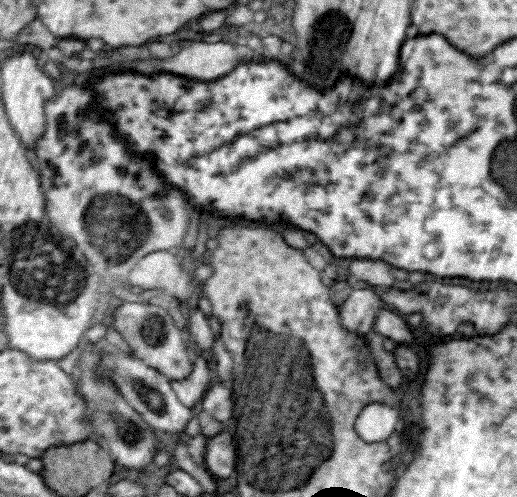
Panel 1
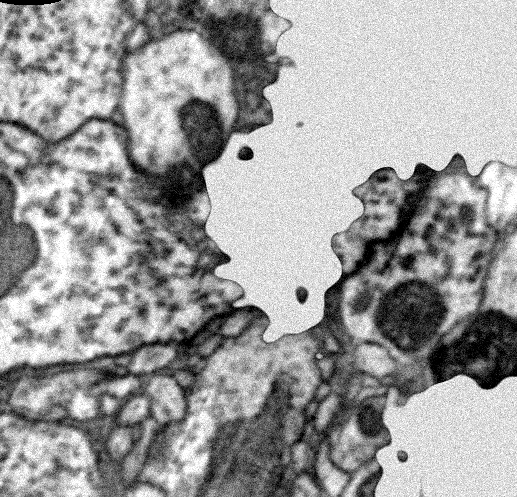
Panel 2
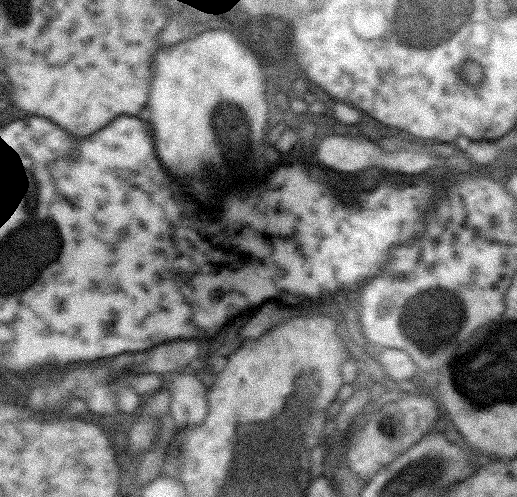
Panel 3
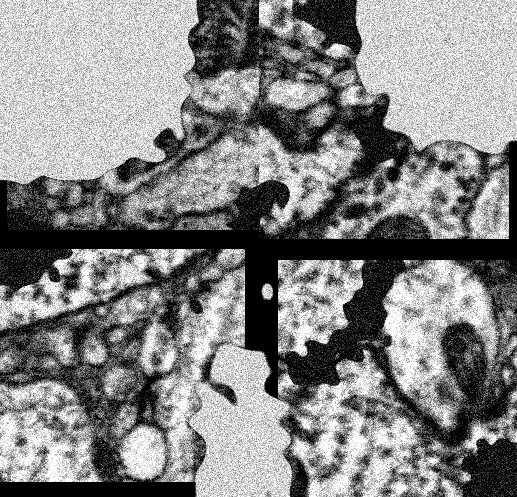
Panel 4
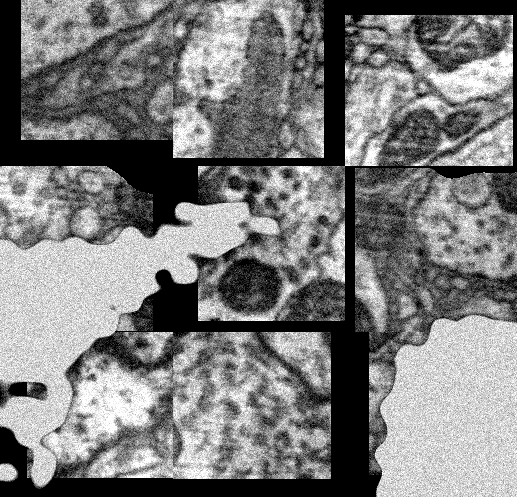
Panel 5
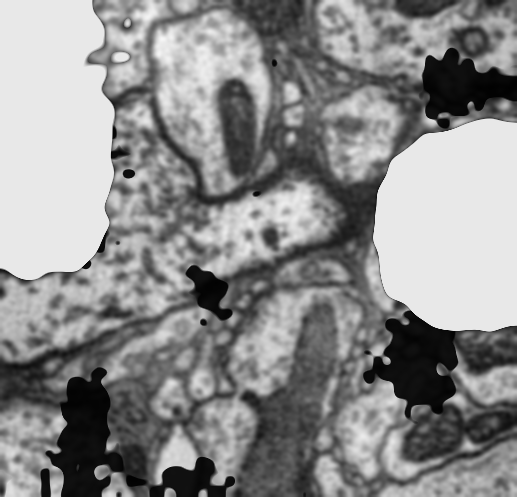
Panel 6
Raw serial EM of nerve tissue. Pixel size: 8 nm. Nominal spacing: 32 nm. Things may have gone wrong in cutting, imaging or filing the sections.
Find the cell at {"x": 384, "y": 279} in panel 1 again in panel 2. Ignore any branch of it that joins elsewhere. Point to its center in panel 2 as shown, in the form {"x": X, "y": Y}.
{"x": 155, "y": 357}

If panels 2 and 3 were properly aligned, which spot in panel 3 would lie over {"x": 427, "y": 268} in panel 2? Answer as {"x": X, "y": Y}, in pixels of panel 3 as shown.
{"x": 451, "y": 275}

